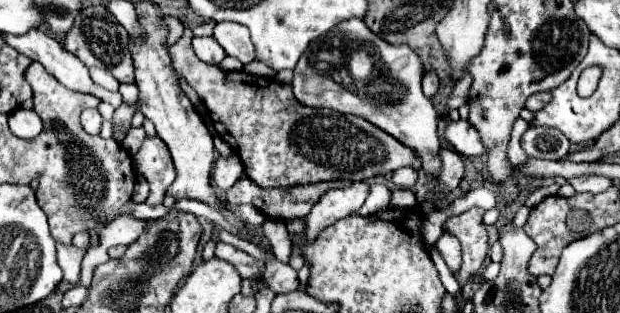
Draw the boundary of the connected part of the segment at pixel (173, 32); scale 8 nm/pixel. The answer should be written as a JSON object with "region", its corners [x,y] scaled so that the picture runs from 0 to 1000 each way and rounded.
{"region":[[[265,54],[261,73],[271,86],[271,125],[268,125],[268,150],[281,144],[281,131],[287,131],[294,118],[294,99],[297,99],[297,80],[281,61],[281,54]]]}

